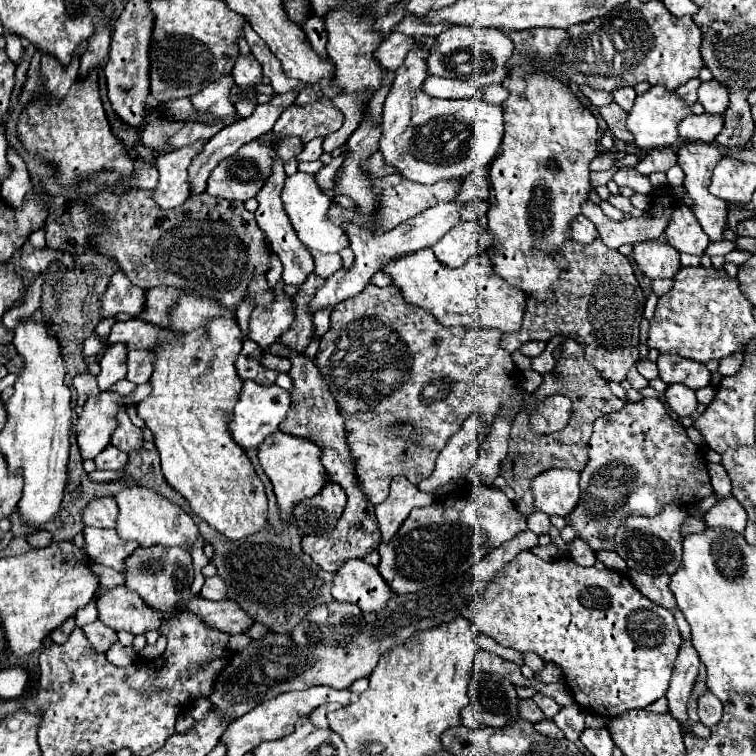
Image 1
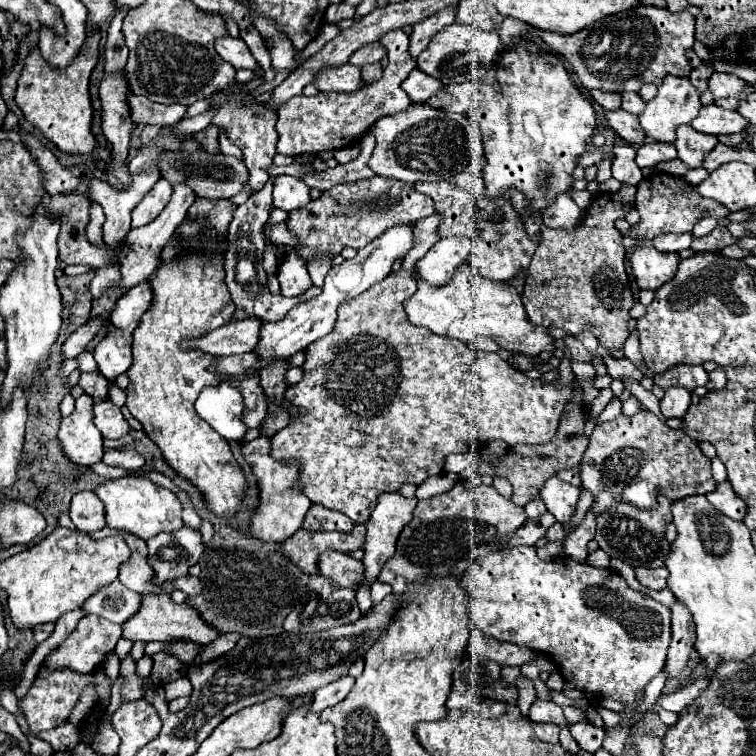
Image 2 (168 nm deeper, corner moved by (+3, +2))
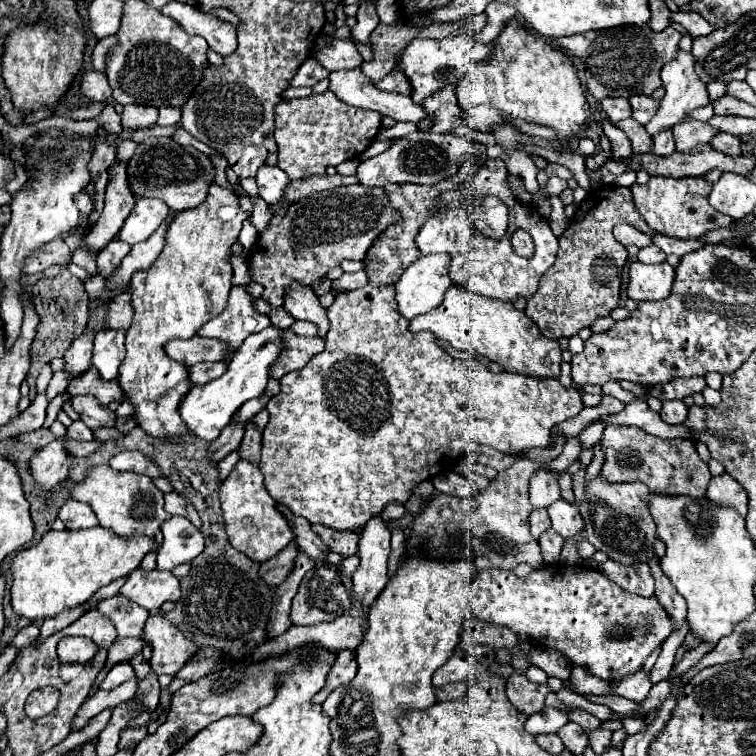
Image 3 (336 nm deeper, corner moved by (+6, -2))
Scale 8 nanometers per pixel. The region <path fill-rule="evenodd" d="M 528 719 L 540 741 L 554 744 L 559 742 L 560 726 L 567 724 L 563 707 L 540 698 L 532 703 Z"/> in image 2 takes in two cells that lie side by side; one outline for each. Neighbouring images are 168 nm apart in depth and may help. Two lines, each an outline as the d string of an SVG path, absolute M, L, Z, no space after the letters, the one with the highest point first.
M540 698L532 703L528 719L535 722L554 723L555 726L565 726L567 724L563 707L552 700L540 700Z
M529 720L529 723L540 741L554 744L559 742L560 726L555 726L554 723L535 722L531 720Z

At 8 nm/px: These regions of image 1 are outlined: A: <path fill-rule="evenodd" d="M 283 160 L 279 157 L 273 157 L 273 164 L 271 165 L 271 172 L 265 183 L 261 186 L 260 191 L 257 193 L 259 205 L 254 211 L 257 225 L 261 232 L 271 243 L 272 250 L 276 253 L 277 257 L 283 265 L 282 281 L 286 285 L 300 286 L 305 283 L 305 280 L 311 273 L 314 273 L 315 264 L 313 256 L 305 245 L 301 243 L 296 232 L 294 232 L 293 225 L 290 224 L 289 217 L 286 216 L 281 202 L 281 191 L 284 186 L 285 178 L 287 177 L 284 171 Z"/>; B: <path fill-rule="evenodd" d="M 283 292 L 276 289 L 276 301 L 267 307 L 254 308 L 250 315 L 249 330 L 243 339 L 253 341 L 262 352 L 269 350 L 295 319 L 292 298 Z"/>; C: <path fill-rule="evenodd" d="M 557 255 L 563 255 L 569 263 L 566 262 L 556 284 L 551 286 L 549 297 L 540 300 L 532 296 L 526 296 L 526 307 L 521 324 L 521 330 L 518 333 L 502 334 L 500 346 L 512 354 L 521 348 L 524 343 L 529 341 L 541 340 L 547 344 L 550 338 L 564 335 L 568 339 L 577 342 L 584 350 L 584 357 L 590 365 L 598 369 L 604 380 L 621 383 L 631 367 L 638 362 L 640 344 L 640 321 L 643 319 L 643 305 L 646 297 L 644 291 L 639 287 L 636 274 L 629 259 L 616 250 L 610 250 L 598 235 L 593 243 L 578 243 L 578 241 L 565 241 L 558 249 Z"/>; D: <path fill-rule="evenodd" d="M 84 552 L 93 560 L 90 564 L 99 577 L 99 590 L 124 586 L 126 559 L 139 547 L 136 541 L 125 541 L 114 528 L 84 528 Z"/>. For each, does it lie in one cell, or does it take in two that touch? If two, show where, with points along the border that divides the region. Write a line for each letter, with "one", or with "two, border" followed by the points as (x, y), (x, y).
A: one
B: one
C: one
D: two, border (93, 561), (114, 568), (122, 573)

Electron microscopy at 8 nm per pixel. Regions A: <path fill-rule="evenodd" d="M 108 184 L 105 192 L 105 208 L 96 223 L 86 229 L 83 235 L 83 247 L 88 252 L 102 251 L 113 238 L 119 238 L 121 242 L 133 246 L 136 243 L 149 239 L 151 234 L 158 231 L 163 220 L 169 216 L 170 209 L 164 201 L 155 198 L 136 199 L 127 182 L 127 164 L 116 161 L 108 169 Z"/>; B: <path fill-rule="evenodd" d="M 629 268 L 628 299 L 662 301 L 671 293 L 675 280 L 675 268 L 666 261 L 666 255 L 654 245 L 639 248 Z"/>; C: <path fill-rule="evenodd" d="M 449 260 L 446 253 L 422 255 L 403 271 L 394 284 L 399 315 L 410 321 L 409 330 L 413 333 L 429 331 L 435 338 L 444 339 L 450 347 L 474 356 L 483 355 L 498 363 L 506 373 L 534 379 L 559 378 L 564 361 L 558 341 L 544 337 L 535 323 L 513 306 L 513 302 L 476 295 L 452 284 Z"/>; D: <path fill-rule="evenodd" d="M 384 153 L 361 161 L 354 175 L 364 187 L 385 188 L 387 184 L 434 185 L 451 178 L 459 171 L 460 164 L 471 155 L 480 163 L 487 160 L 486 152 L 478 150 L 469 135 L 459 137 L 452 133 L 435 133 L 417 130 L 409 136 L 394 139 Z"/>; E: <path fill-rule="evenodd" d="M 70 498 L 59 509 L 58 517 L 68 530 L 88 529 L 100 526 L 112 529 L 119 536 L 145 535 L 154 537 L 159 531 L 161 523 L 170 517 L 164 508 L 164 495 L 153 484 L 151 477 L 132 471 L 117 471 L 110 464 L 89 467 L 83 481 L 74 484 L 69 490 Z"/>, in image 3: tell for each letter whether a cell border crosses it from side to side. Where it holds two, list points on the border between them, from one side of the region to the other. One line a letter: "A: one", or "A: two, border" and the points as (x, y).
A: two, border (136, 199), (129, 214), (122, 222), (116, 237)
B: two, border (635, 259), (645, 263), (665, 261)
C: two, border (452, 284), (444, 292), (442, 300), (436, 306), (424, 313), (417, 314), (410, 321)
D: one
E: two, border (70, 498), (84, 502), (95, 515), (99, 525)

